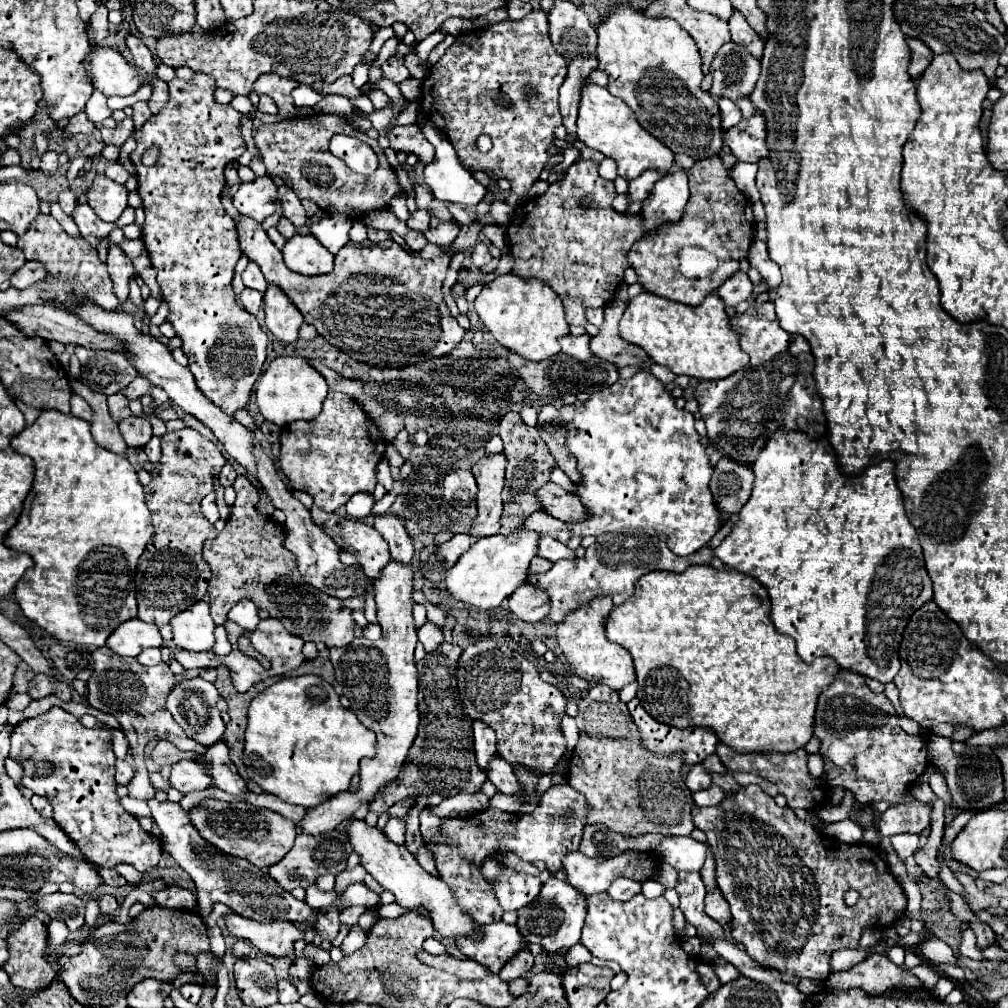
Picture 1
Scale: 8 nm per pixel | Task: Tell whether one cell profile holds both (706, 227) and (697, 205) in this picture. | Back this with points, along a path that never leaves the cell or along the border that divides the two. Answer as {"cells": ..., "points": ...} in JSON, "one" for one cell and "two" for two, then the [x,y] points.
{"cells":"one","points":[[697,218]]}

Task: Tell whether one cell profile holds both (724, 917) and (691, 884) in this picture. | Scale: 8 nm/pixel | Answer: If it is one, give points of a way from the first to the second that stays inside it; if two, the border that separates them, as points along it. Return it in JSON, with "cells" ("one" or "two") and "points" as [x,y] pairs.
{"cells":"two","points":[[707,892],[704,900],[704,910],[706,911],[706,914],[710,916],[710,918],[713,918],[719,925],[722,925]]}

